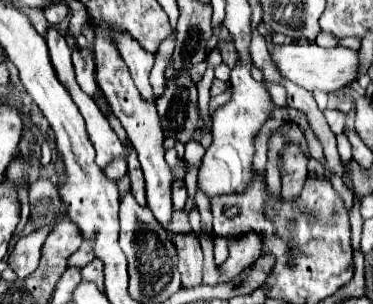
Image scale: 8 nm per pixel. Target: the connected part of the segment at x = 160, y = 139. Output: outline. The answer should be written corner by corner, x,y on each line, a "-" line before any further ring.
96,31
94,35
94,59
96,59
96,79
100,89
104,91
104,97
108,99
108,103
112,105
112,113
120,119
122,127
128,133
128,139
132,141
136,153
138,153
138,161
142,165
144,171
144,179
146,179
146,199
148,199
148,207
154,213
154,217
160,221
160,225
168,227
170,217
172,217
172,173
168,163
164,161
164,133
162,133
162,125
160,125
160,115
156,111
154,103
148,103
142,99
140,91
136,89
128,67
124,65
124,59
120,57
120,53
116,53
116,45
112,45
112,41
108,41
108,37
104,37
104,33

